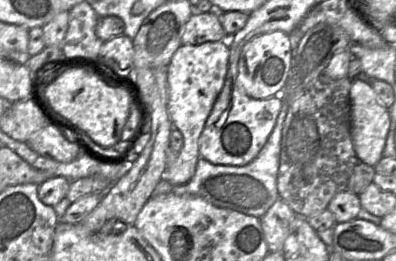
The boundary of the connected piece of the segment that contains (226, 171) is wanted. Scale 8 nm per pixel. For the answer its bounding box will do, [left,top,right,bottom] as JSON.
[172,104,289,218]

